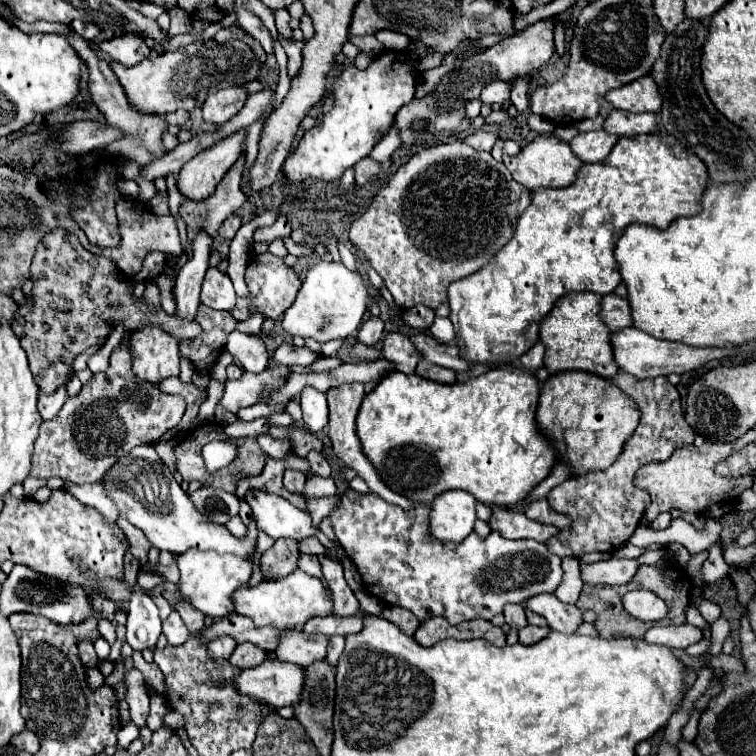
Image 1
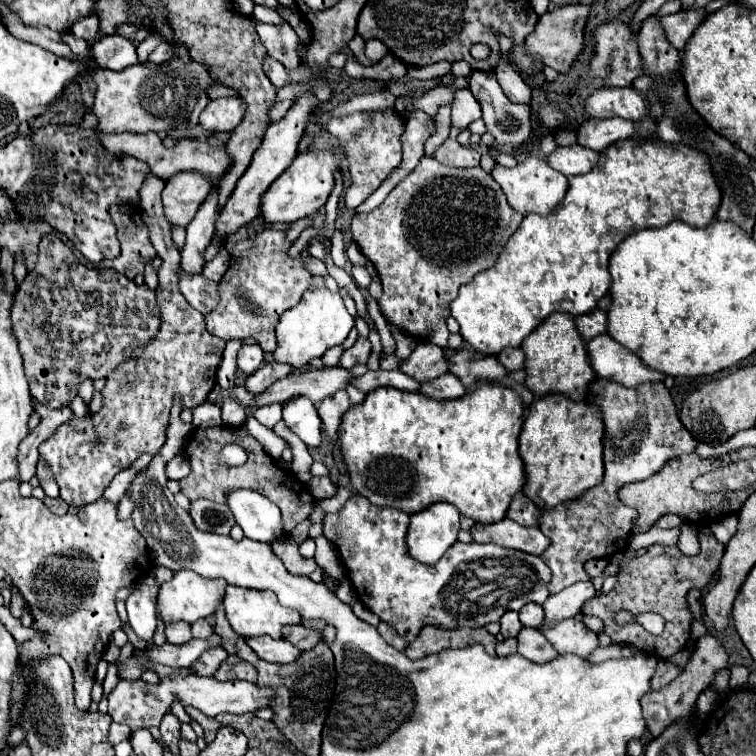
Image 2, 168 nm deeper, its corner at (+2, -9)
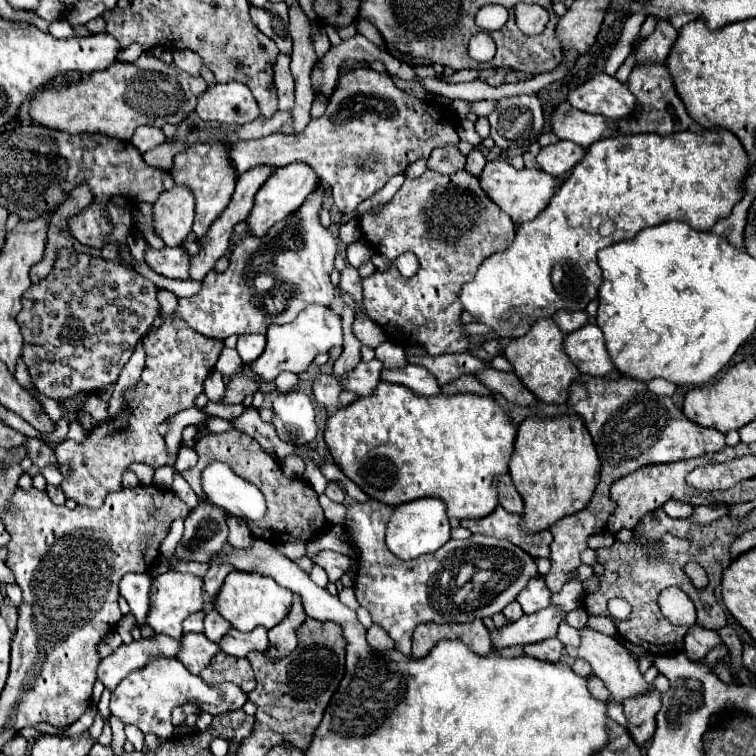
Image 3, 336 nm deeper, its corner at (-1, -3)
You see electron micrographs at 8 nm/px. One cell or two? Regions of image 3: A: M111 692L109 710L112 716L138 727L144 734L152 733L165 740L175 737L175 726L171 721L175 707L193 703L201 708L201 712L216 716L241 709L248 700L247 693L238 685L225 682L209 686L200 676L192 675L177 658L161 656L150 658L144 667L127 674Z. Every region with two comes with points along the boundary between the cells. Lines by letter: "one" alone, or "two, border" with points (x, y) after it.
A: one

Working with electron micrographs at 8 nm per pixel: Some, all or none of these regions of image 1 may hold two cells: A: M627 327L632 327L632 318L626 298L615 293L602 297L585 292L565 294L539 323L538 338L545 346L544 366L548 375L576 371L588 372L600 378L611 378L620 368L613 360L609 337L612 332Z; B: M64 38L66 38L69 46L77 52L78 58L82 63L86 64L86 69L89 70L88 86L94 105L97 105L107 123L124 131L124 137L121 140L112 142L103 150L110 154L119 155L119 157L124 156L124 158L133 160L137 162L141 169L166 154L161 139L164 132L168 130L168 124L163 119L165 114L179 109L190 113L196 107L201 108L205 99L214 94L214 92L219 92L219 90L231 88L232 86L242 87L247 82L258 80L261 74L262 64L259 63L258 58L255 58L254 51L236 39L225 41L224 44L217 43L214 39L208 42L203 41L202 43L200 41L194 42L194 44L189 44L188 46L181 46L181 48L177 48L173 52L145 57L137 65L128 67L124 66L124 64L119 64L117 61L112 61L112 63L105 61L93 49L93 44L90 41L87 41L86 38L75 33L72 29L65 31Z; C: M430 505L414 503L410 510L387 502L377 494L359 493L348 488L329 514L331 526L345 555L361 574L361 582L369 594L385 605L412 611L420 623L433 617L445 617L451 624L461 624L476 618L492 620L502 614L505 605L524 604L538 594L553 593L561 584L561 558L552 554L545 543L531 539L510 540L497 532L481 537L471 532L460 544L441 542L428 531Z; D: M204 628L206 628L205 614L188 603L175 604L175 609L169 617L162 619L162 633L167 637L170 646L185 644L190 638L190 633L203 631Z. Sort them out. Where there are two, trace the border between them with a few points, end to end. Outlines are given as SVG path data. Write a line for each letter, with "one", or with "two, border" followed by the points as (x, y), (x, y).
A: two, border (601, 297), (598, 317), (612, 331)
B: two, border (110, 63), (110, 70), (124, 91), (128, 102), (142, 113), (158, 114), (162, 117)
C: one
D: two, border (175, 608), (182, 621), (189, 633)

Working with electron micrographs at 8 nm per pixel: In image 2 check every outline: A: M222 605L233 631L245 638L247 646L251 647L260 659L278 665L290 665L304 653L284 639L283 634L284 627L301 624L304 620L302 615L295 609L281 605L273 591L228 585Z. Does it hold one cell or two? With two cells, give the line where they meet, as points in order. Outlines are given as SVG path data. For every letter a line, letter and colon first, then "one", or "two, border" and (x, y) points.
A: two, border (283, 638), (273, 638), (267, 634), (262, 634), (245, 639)

